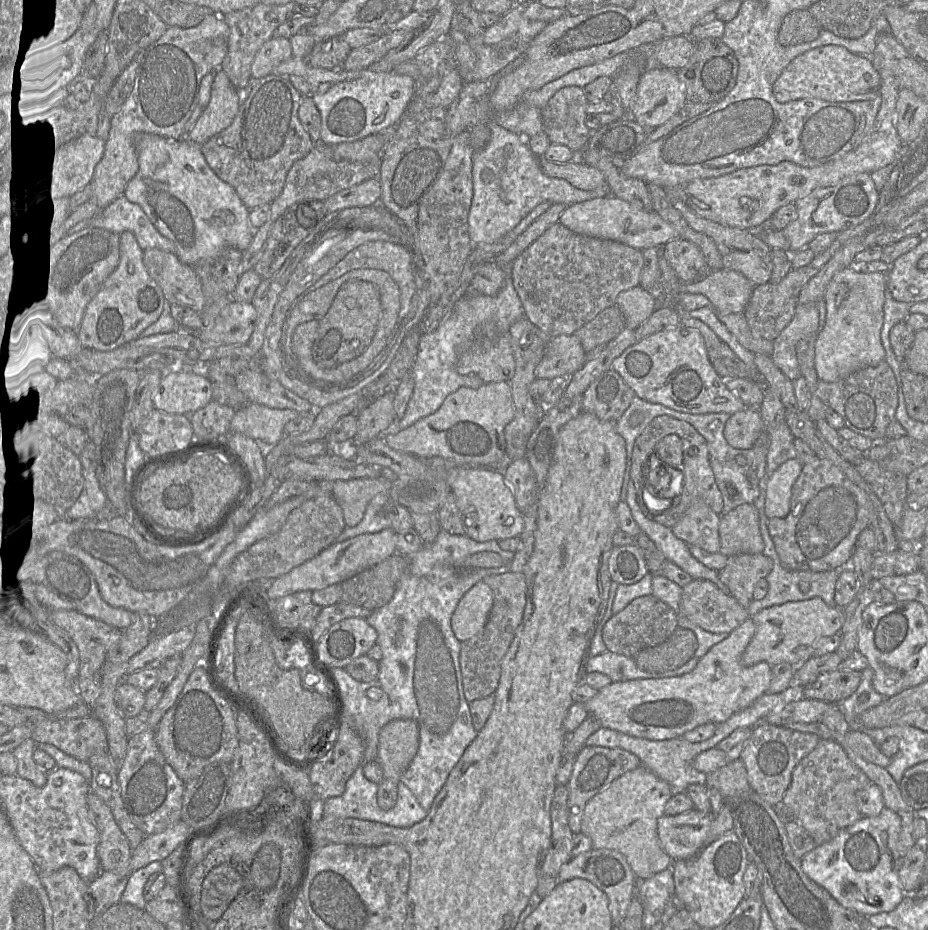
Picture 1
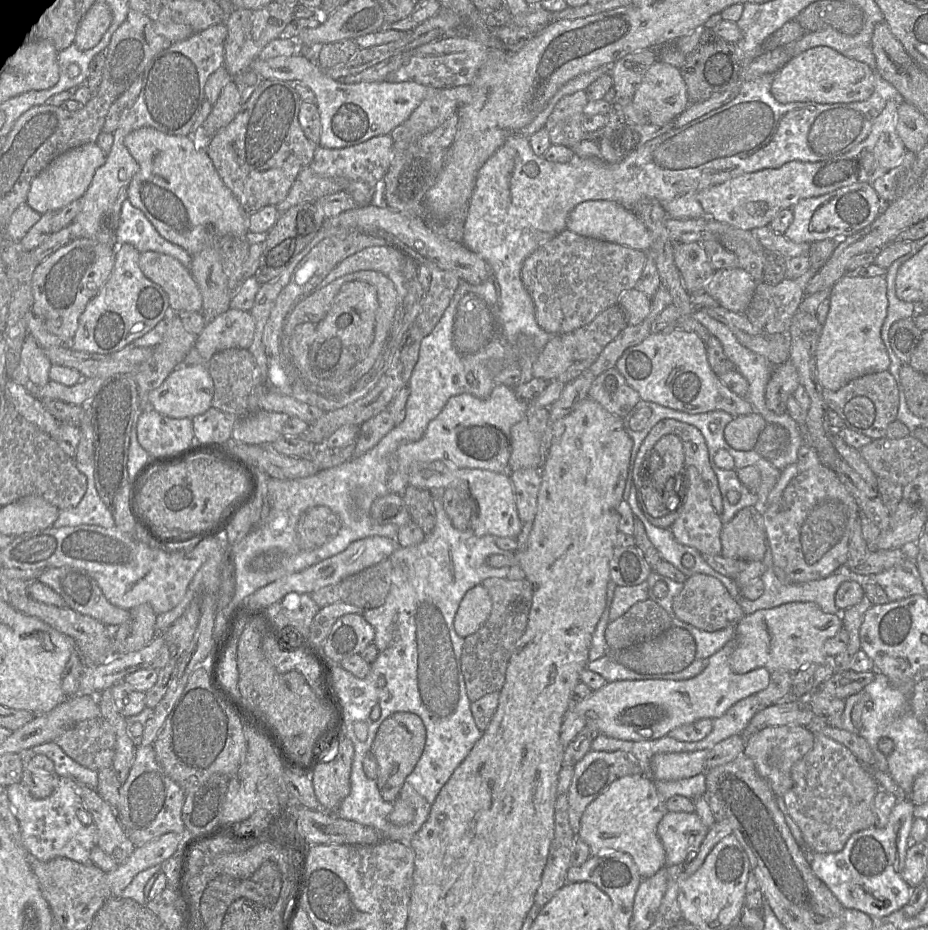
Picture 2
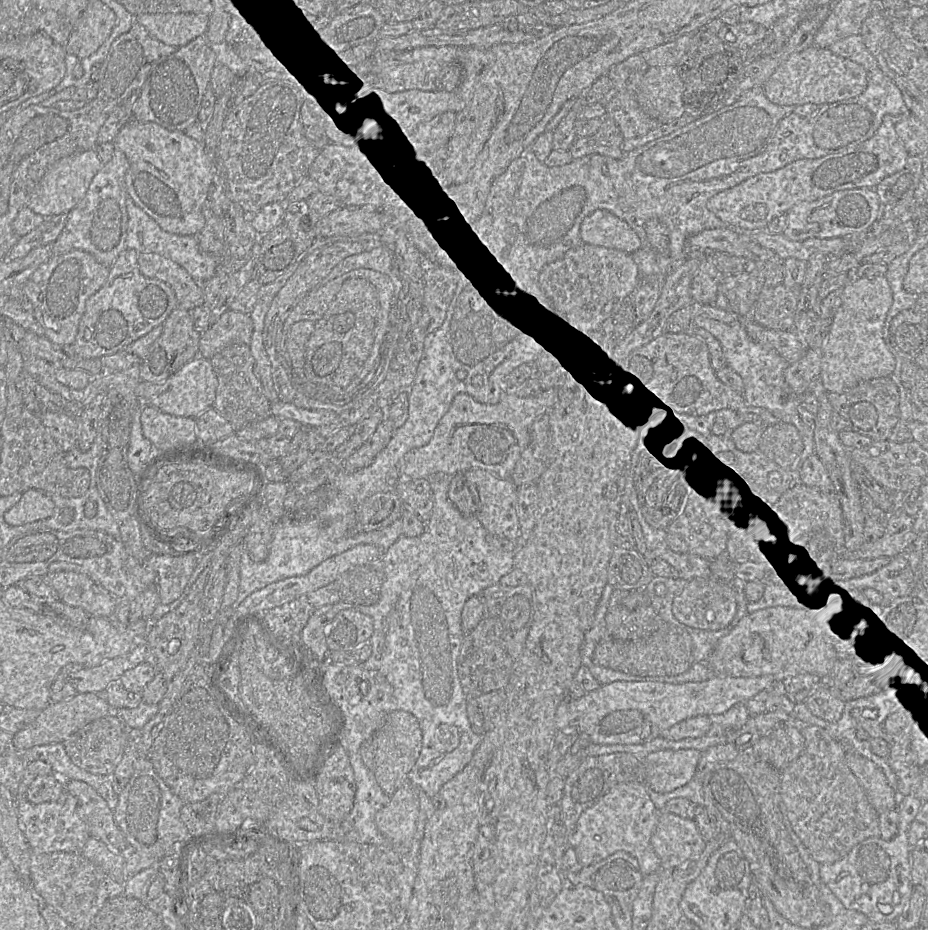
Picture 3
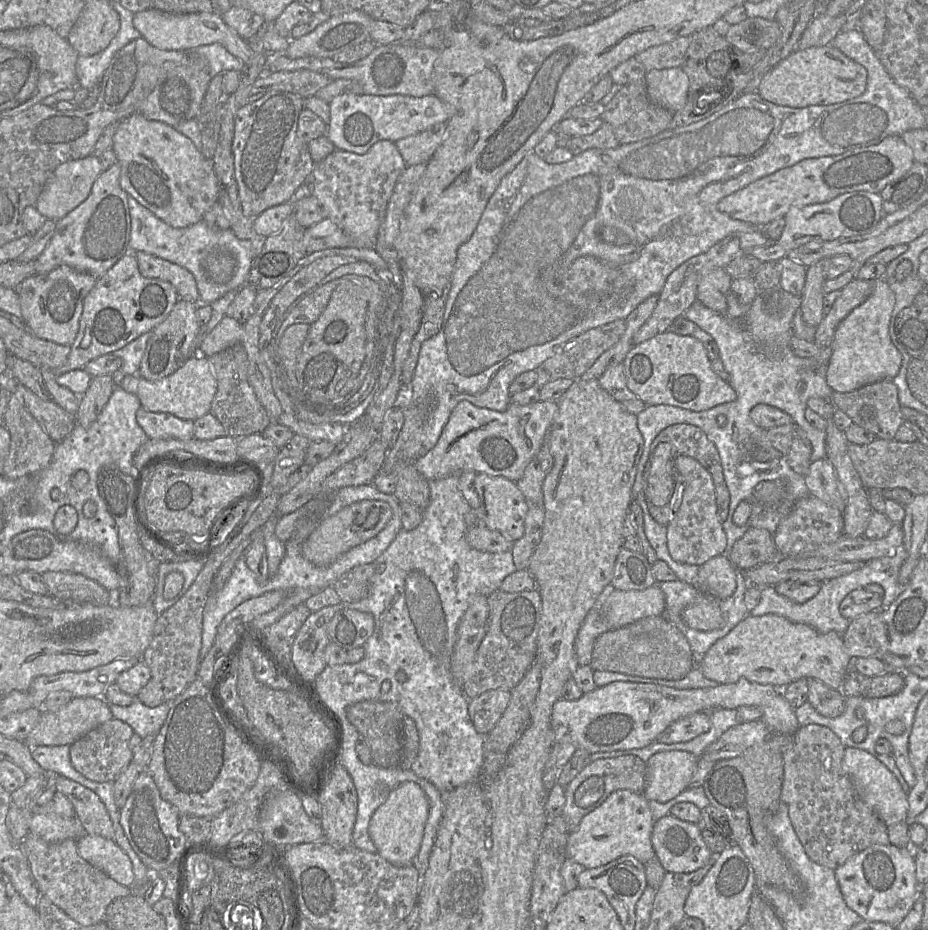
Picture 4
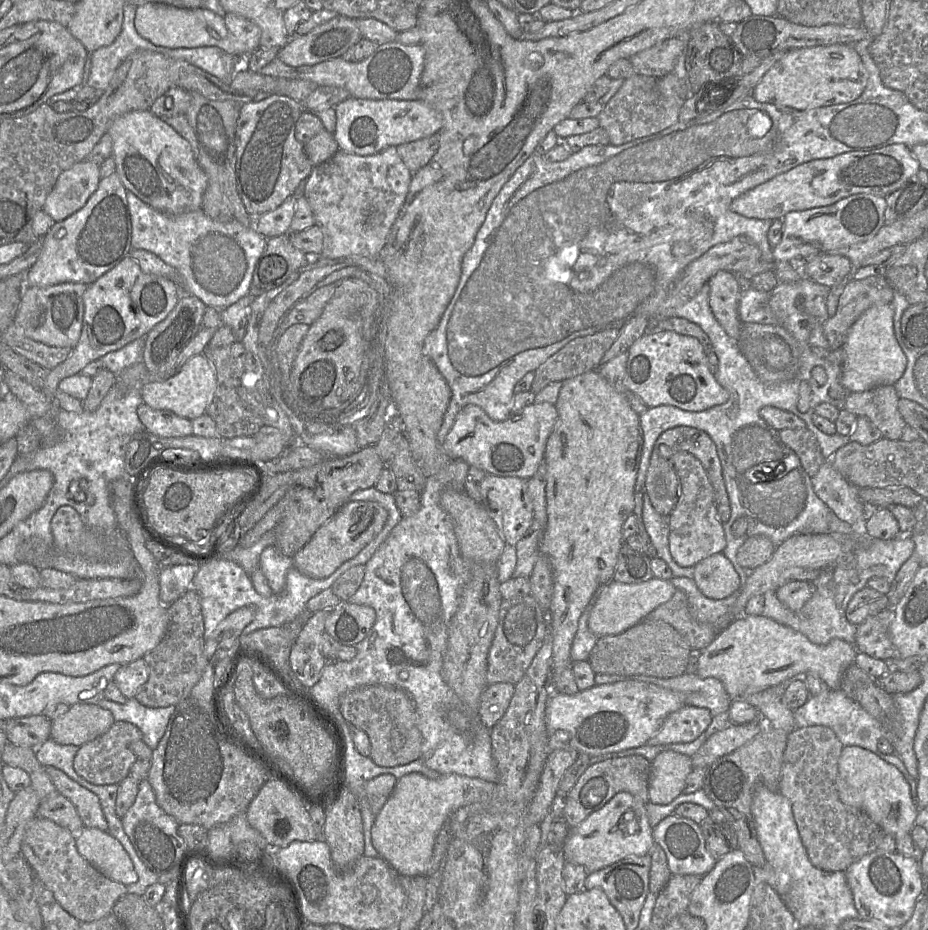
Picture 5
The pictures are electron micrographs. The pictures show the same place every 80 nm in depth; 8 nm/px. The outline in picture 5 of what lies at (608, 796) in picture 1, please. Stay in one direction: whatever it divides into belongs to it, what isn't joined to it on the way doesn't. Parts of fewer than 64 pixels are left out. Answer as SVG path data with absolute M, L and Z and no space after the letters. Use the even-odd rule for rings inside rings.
M618 792L602 808L589 814L578 826L570 828L564 842L564 856L566 861L582 865L589 874L627 856L649 854L655 843L652 831L645 804L629 792Z

